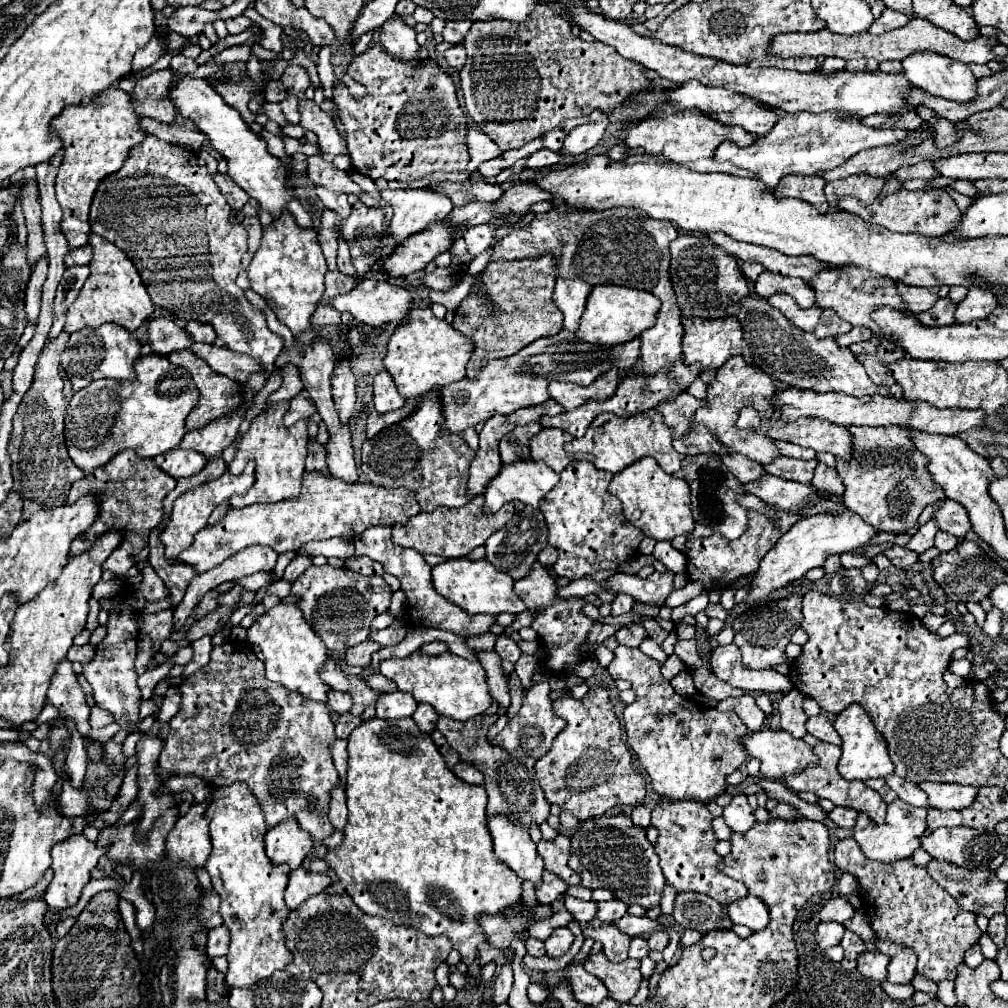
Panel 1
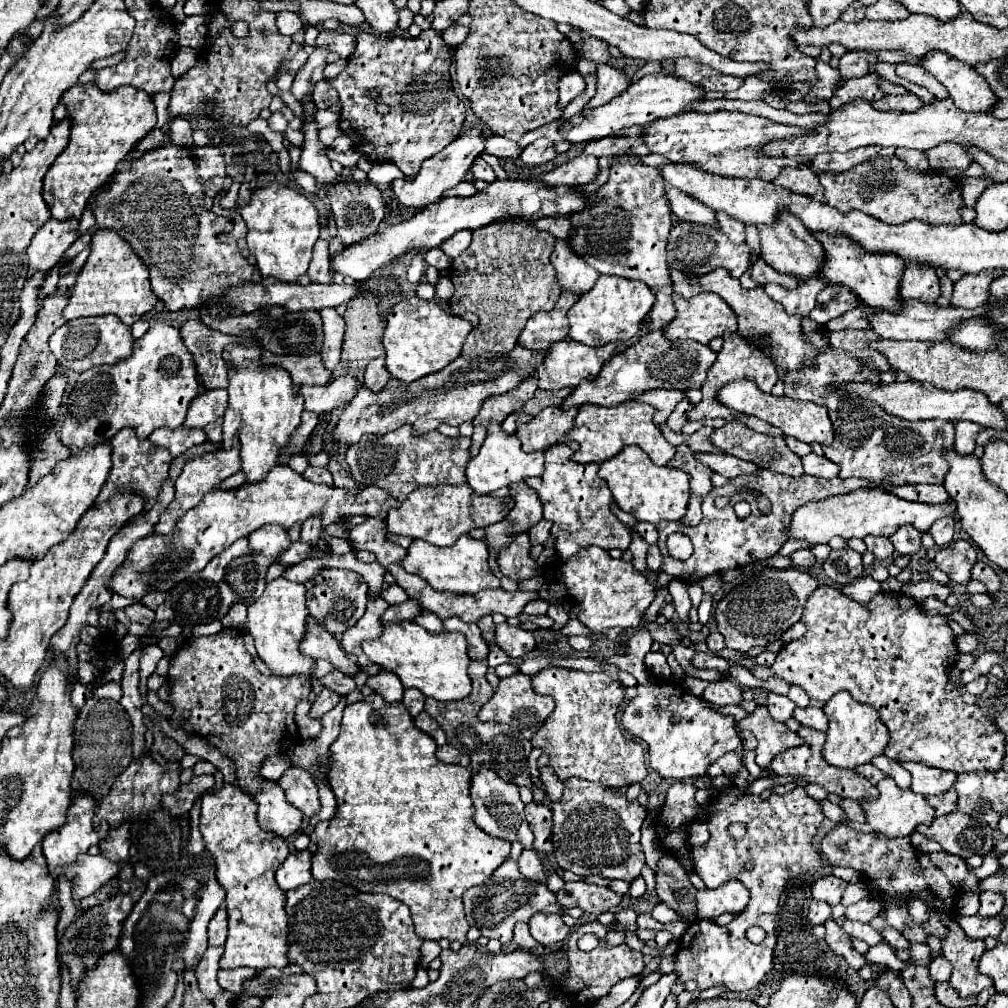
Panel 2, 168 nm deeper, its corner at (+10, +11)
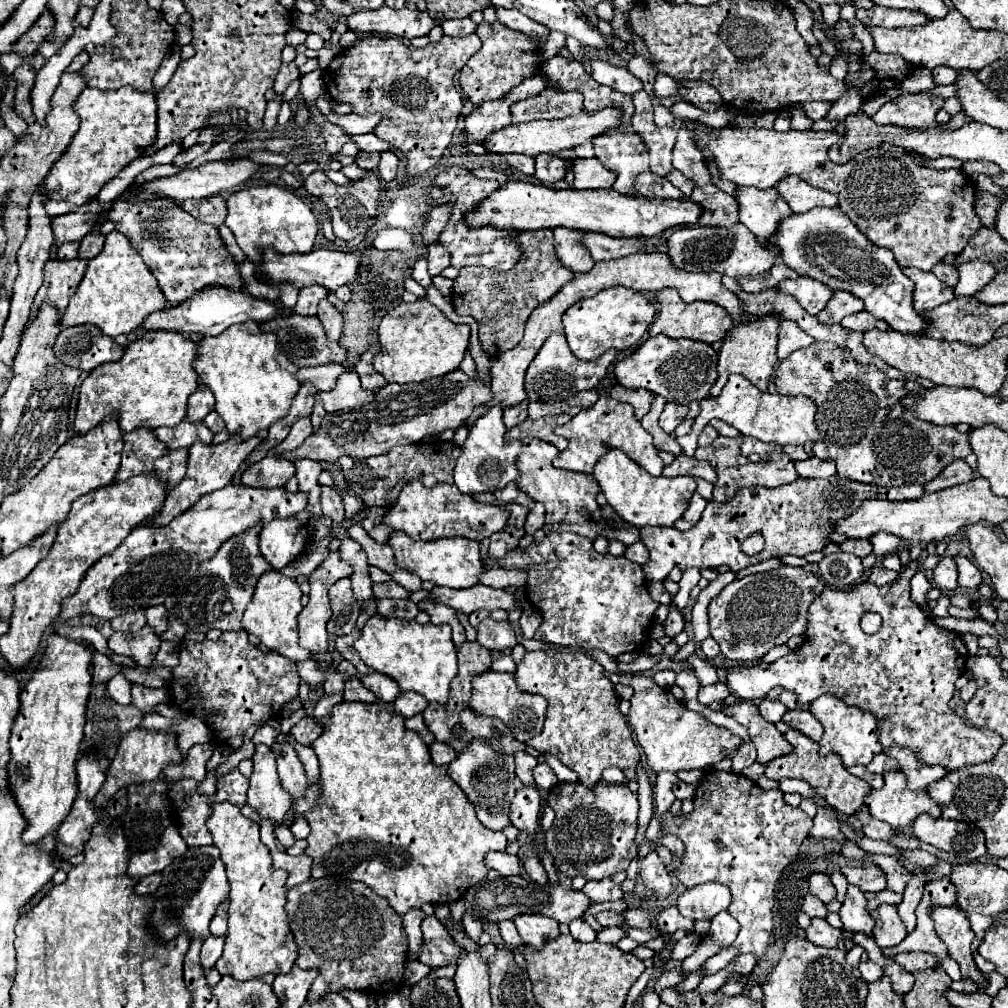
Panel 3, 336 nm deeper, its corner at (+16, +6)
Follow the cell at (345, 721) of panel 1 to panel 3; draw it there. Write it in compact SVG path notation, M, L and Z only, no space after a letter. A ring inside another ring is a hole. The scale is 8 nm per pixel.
M352 679L344 687L344 701L366 701L366 703L372 703L372 701L376 701L376 695L372 695L368 689L364 689L364 685L358 679Z

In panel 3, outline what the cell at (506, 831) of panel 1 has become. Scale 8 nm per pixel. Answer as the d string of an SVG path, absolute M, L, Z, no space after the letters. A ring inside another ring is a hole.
M474 741L466 751L458 753L456 761L448 765L448 775L462 787L462 791L466 793L468 801L474 805L476 815L484 827L494 831L504 831L506 827L512 825L508 813L510 813L512 797L516 795L514 757L502 755L482 741Z

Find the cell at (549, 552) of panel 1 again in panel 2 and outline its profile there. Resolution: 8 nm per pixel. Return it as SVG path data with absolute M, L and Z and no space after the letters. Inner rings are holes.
M540 520L536 526L532 526L530 528L530 542L532 542L532 546L536 546L536 544L544 544L546 540L548 540L548 536L550 536L550 520Z

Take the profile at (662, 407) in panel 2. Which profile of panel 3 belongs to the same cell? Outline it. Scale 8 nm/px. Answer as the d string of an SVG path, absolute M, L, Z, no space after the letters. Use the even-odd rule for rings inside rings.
M614 385L610 389L610 397L616 399L616 401L624 401L624 403L630 403L634 407L634 417L640 421L652 407L652 401L654 401L654 395L646 389L626 389L622 385Z

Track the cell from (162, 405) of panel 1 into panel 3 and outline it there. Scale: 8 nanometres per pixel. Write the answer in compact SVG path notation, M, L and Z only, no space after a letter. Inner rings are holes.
M146 331L126 347L120 361L98 365L82 381L74 433L88 433L112 413L116 413L124 433L140 427L176 427L186 417L188 397L198 389L198 373L192 367L196 359L194 349L194 341L176 331Z

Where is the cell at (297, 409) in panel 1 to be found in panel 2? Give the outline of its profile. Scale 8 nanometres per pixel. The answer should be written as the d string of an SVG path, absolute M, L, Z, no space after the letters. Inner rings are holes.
M344 374L326 386L308 386L308 396L304 396L306 410L318 414L332 412L340 406L346 406L358 390L360 390L360 380L350 374Z

